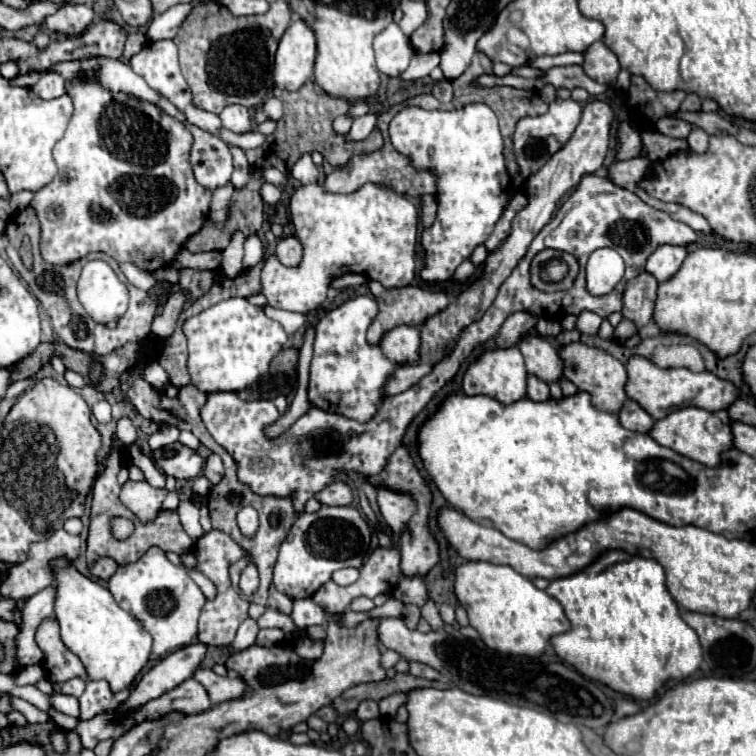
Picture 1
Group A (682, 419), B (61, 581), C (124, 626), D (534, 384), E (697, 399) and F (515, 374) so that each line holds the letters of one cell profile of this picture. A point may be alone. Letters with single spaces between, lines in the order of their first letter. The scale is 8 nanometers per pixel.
A
B C
D
E
F

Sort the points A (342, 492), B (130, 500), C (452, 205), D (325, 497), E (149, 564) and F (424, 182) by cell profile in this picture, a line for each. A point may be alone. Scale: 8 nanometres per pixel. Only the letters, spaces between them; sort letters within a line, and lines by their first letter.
A D
B
C
E
F

